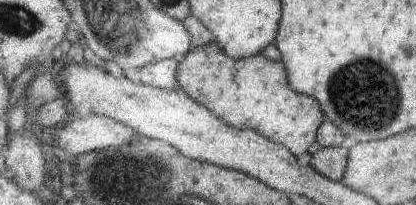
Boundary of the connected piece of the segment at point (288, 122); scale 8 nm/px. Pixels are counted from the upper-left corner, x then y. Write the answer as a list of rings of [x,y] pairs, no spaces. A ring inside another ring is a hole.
[[[212,42],[194,48],[184,56],[179,62],[177,78],[179,88],[233,128],[256,130],[269,140],[290,149],[296,157],[307,154],[309,148],[318,142],[318,130],[326,119],[322,104],[291,88],[283,61],[269,60],[263,54],[235,59],[227,56],[219,44]]]

